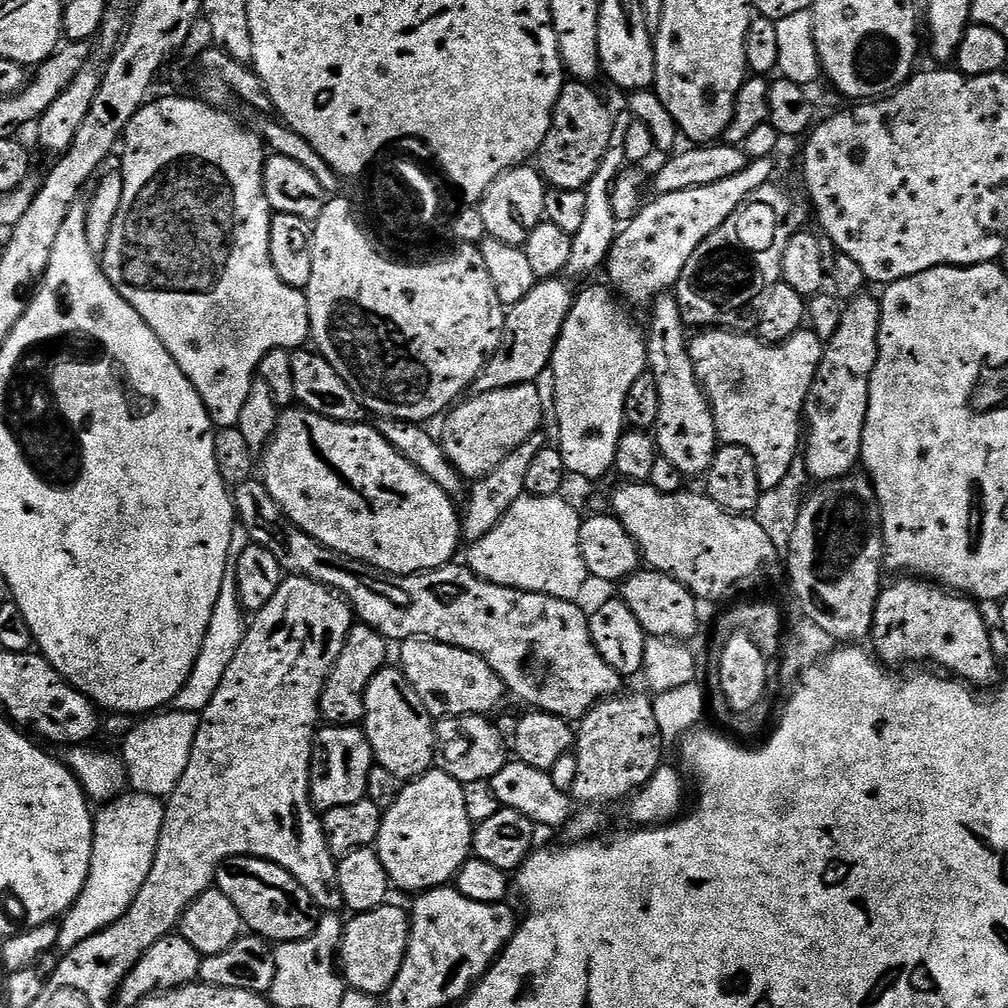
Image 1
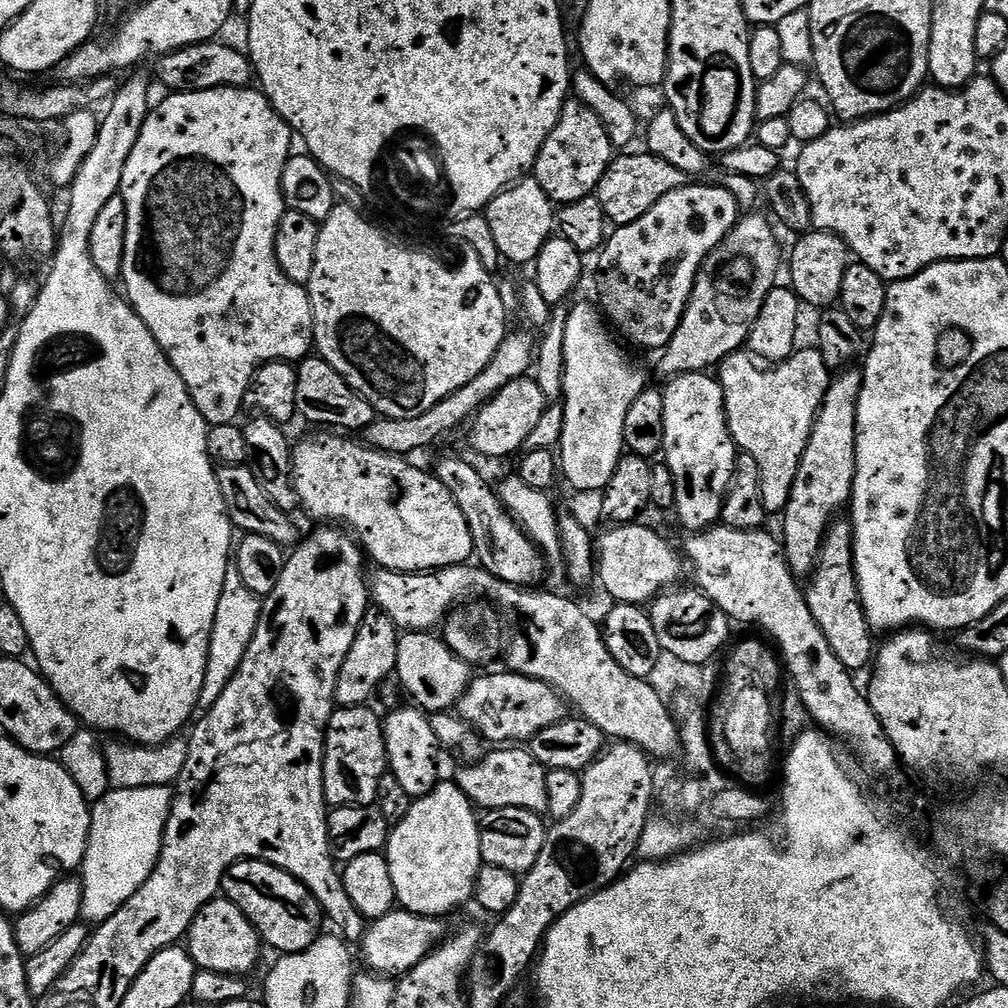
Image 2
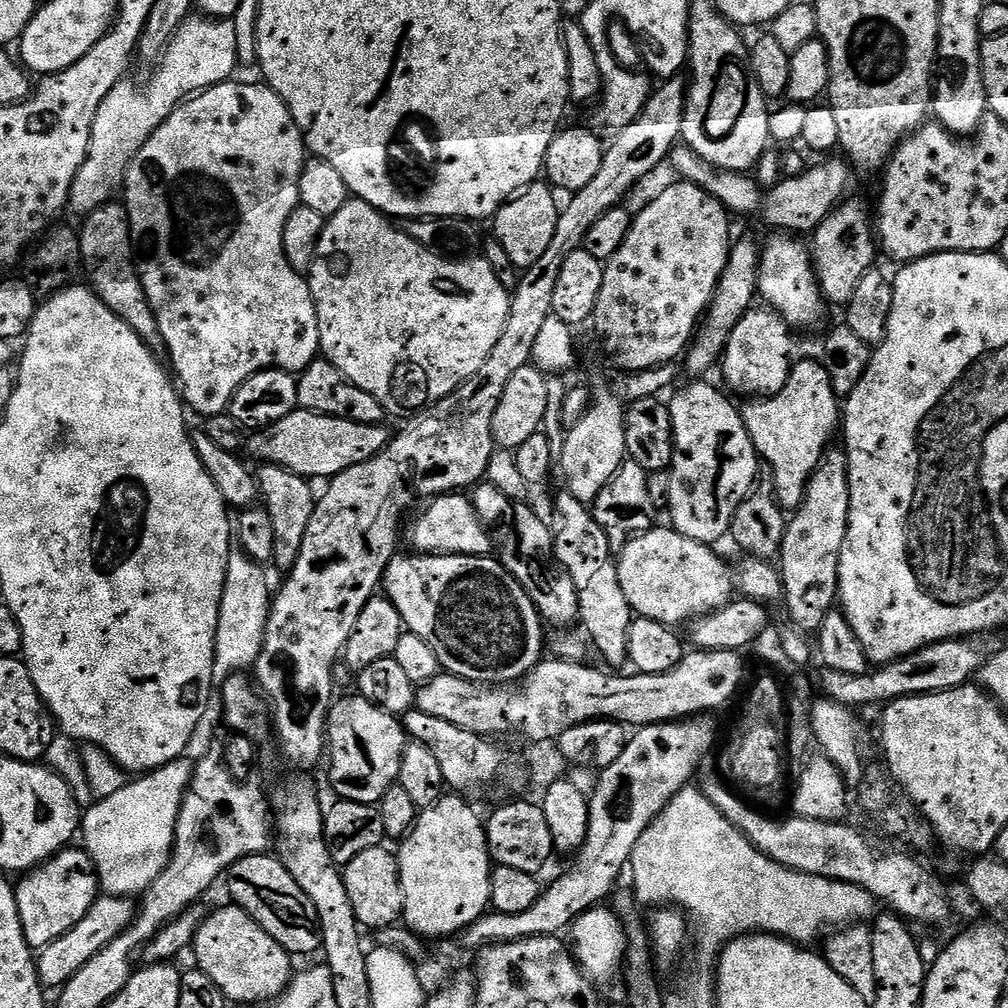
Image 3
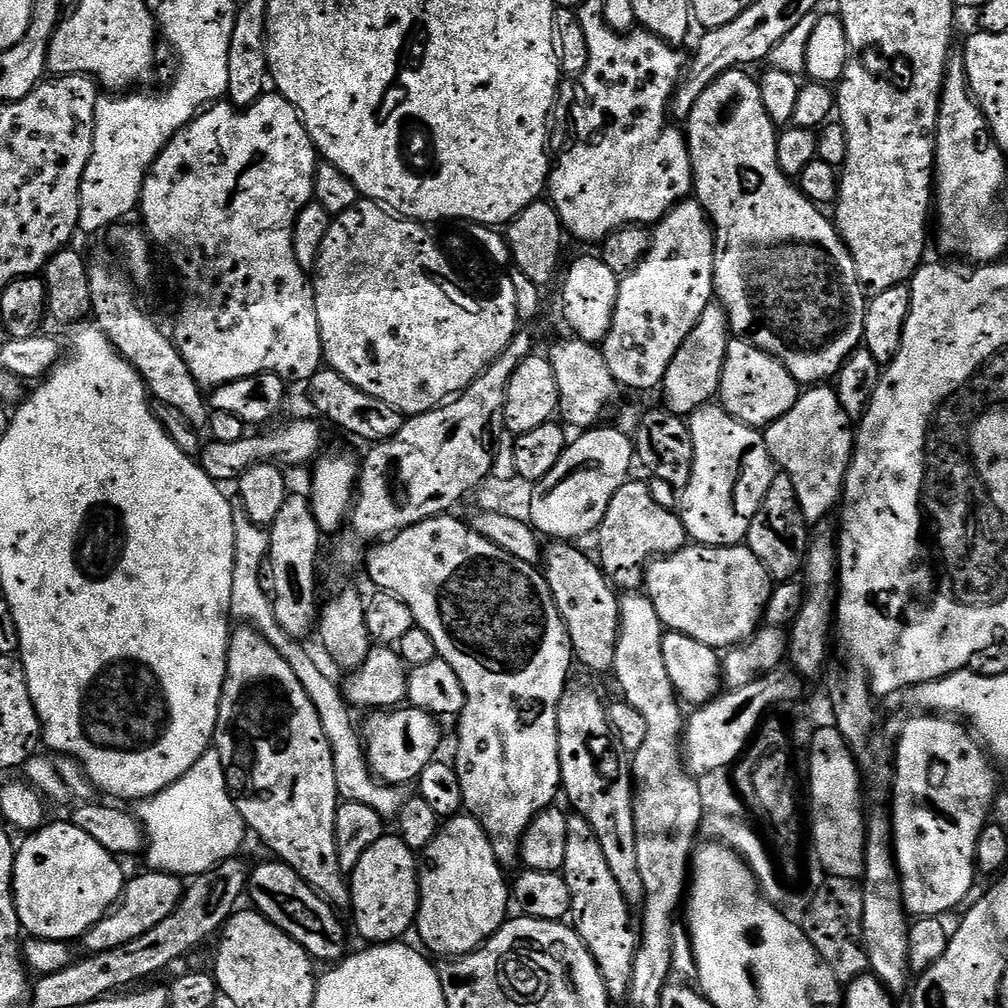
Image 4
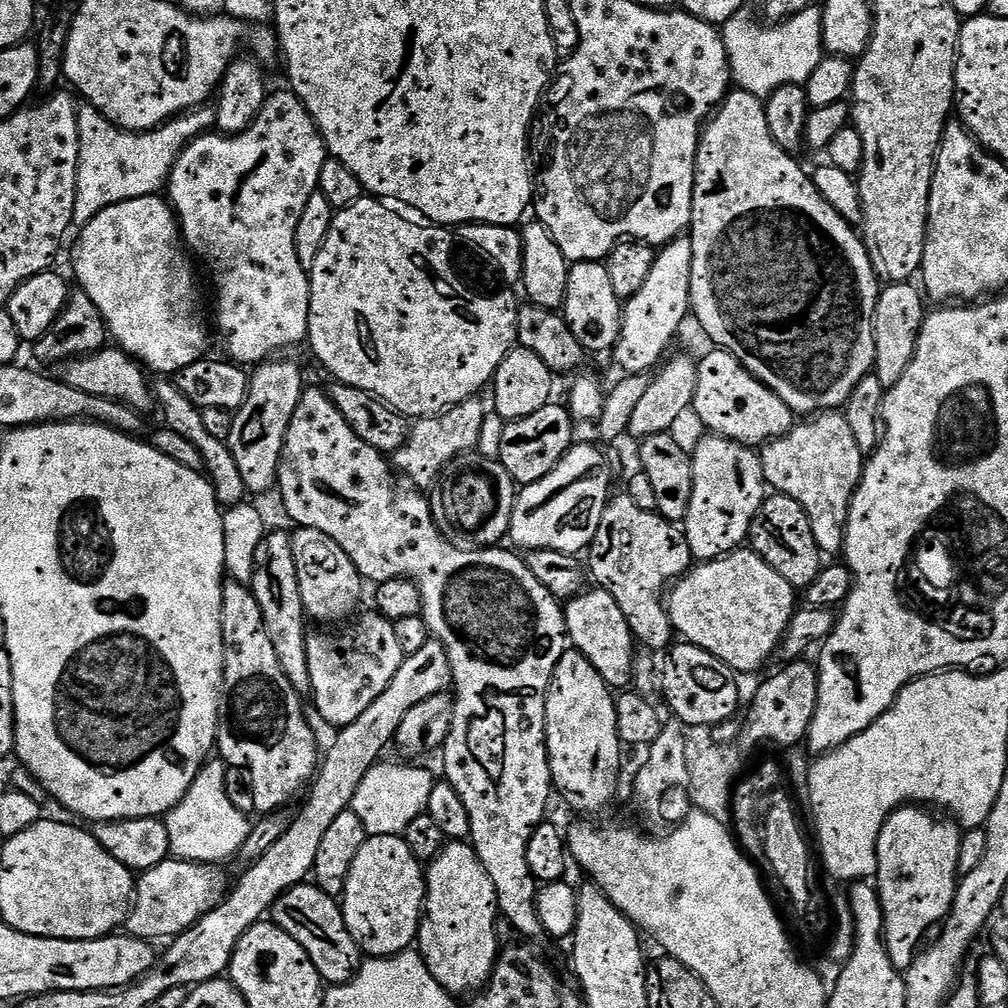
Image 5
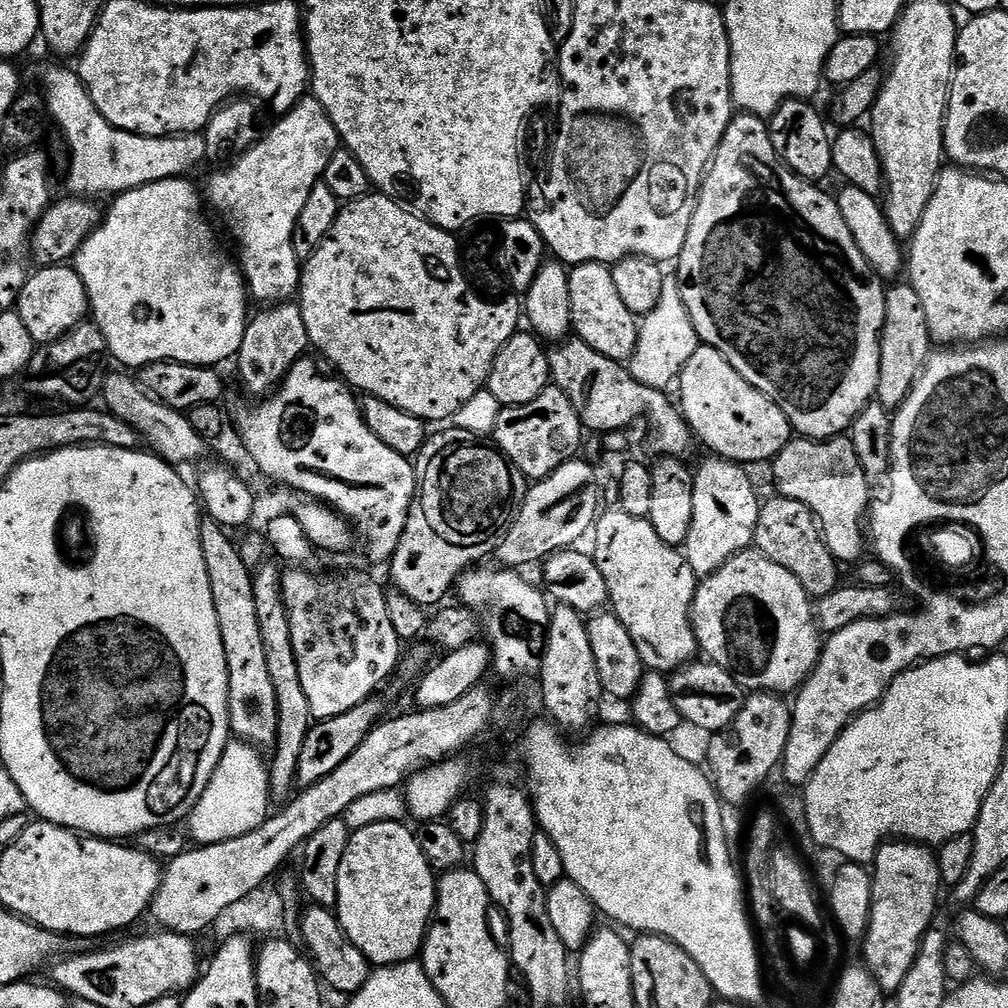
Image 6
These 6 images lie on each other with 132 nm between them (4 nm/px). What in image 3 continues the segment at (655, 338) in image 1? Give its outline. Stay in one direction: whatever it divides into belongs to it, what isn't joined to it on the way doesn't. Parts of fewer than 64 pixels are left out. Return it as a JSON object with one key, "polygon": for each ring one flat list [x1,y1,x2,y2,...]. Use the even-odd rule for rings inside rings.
{"polygon":[[692,382,689,388,684,388,677,394,673,400,670,400,672,409,672,441,674,442,674,454,672,455,672,467,670,469,670,498,668,499,667,515,672,515,670,520,671,527,676,529,678,534,682,534,686,538,690,538,699,544,715,545,715,540,720,540,729,535,732,527,732,519,738,510,738,506,753,491,752,483,756,480,756,471,762,468,761,461,756,455,756,447,752,445,750,434,744,425,744,418,739,407,735,408,718,389,712,384,704,384,708,382]]}

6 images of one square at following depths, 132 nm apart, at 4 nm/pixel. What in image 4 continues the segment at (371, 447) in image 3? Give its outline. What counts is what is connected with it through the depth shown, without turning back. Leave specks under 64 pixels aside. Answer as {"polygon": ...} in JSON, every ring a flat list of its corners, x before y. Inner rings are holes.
{"polygon":[[292,420,289,424,282,425,281,428,271,428,264,430,269,430,269,432,264,432,261,436,245,434,238,442,218,442,209,439,198,453,200,468,214,481,236,482,239,481,243,472,250,470,255,464,285,466,284,464,309,463,308,465,311,465,321,455,320,443,323,442,324,436,314,421]]}

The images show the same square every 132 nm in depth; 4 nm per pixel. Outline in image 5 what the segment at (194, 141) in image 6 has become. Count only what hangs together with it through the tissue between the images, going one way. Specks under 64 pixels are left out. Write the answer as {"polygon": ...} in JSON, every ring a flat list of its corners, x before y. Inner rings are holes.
{"polygon":[[87,102,77,107,76,117,80,135,78,182,72,211,72,222,76,226,89,224,99,212,115,204,157,195,165,187,172,167,187,144,216,128,216,106,212,102,193,108,150,132,126,132,109,124,107,118]]}

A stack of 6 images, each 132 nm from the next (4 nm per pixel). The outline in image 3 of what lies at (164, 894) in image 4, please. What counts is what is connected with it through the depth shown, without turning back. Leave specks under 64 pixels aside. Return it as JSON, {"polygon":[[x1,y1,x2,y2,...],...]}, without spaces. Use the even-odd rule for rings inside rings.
{"polygon":[[97,895,94,906,90,906,90,910,86,910,86,918,82,918,82,922,78,922,78,926,74,926,69,932,62,934,62,938,39,949,35,961,41,985,48,990,63,988,71,976,78,974,78,970,82,970,82,966,86,966,86,962,90,962,90,958,94,958,94,954,98,954,106,946,110,946,110,942,114,942,114,938,122,935,132,924,134,915,134,904,132,903,133,901,126,896]]}

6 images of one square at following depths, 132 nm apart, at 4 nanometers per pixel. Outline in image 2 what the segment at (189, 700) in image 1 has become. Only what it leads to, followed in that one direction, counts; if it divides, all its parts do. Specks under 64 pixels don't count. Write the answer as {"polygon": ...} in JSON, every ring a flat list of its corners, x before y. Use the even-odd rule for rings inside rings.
{"polygon":[[229,561,226,572,226,582,223,583,223,592,218,600,218,609,215,614,214,630,211,631,210,654,207,658,207,672,203,679,202,694,199,695,197,707,203,711,212,708,214,702,221,697,226,686,232,681,250,642,253,640,254,630,260,621,263,603,261,599,247,590,242,576,238,574,237,564]]}

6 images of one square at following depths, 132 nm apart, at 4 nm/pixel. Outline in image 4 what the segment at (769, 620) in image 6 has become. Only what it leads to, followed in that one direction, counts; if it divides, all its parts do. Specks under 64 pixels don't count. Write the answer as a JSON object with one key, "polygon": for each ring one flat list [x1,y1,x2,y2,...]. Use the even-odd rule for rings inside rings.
{"polygon":[[685,546,676,552,669,552,666,556,653,559,645,568,648,569,644,572,642,592,654,606,661,625,665,629,686,634,717,650,727,650,742,644,757,631,762,620,762,609,774,589,772,577,764,569,762,562,754,558,754,554,747,546,731,548]]}

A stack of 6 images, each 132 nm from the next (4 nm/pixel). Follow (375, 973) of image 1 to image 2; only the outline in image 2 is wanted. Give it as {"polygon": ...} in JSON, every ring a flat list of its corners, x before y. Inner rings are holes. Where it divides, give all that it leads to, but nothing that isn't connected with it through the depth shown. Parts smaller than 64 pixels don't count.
{"polygon":[[393,910,382,918,371,921,367,925,362,949,364,948,364,960,369,964,373,973,385,978,399,978,406,975,422,958,426,958,436,947,444,943,446,931,444,932,443,919,434,916,419,916,413,912]]}

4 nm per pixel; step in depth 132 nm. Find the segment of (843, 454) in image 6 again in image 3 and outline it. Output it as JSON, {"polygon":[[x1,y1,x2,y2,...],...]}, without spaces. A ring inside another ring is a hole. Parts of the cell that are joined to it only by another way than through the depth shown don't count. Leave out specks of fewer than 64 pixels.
{"polygon":[[801,360,793,363,792,373,788,375,788,381,784,389,776,396,756,398,743,405,742,415,744,425,752,439,752,445,756,447,756,455,765,465,772,467,772,484,776,503,791,514,800,507,802,498,806,494,806,486,814,474,814,470,829,451,832,435,837,435,838,425,842,420,842,404,835,394,831,376,824,369,819,360]]}

